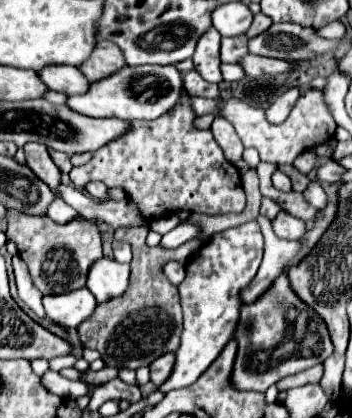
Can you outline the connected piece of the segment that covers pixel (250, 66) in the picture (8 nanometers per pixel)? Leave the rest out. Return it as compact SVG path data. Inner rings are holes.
M246 55L238 65L242 65L248 77L262 77L262 75L282 75L292 71L292 63L282 59L270 59L260 55Z

